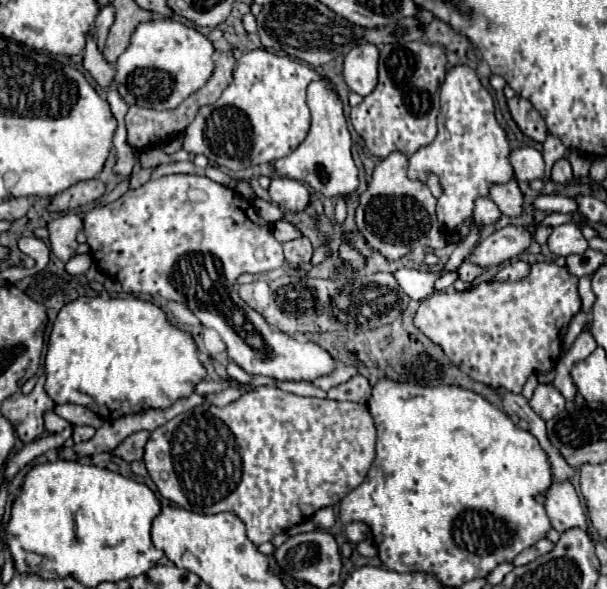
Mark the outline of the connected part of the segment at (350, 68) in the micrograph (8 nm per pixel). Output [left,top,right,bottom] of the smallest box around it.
[344,45,378,97]

